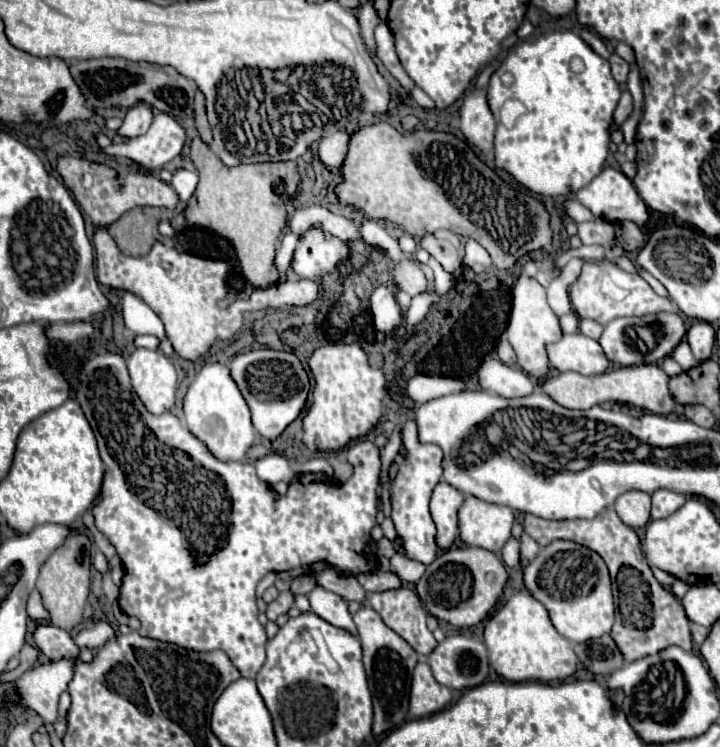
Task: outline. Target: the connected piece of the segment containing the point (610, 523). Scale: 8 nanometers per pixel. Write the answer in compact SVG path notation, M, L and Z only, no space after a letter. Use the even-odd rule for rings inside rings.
M607 508L591 520L543 520L539 516L527 514L523 522L523 532L529 534L539 546L547 546L553 540L571 540L591 548L605 560L613 582L617 612L611 636L623 652L625 662L657 654L671 644L681 646L683 650L691 650L689 620L679 598L675 598L675 594L671 594L657 582L641 550L637 532L625 526L613 508Z

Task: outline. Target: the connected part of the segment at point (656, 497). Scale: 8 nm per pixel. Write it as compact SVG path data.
M657 490L653 494L653 508L651 518L667 518L671 512L675 512L679 506L685 504L685 496L677 494L673 490Z

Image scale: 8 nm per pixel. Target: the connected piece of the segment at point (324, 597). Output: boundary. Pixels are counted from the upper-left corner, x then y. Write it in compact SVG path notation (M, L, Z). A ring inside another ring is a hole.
M315 586L311 592L309 592L309 602L311 602L311 610L321 616L323 620L327 620L329 624L337 626L337 628L345 628L349 630L351 634L355 634L355 622L353 622L353 616L349 612L349 602L335 594L335 592L329 592L325 590L323 586Z

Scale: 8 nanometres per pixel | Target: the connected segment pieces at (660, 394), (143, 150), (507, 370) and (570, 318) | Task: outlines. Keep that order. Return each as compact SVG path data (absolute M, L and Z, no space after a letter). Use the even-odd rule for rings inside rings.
M639 364L639 366L617 368L617 370L599 374L599 376L579 376L577 372L553 374L545 380L543 392L549 394L561 406L575 408L575 410L585 410L585 408L591 408L601 402L619 402L619 404L629 404L629 406L649 410L653 414L663 414L663 416L683 412L683 406L669 392L669 376L657 364Z
M157 114L147 134L137 136L127 144L113 144L103 150L107 154L125 156L145 168L157 170L181 154L185 146L185 138L187 138L185 130L177 124L173 116Z
M489 358L481 364L479 384L483 390L499 394L503 398L521 398L533 394L535 390L535 386L531 384L529 376L523 370L507 366L495 358Z
M569 312L569 314L561 316L559 320L561 320L563 334L571 334L571 332L577 332L579 330L579 316L575 312Z

